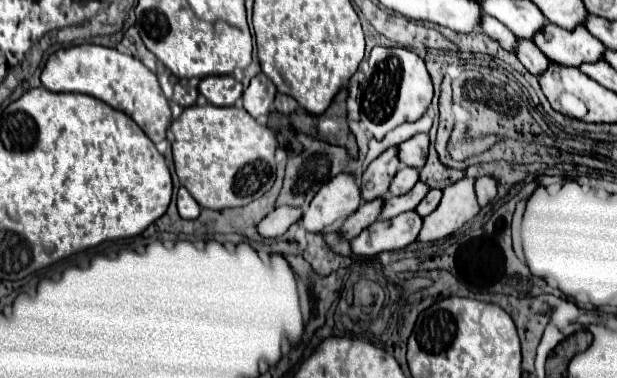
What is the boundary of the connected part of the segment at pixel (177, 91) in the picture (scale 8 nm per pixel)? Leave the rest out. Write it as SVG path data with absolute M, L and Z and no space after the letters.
M176 84L174 86L174 96L172 96L172 102L176 102L178 106L192 106L196 104L196 98L198 98L198 88L194 86L184 86L184 84Z

